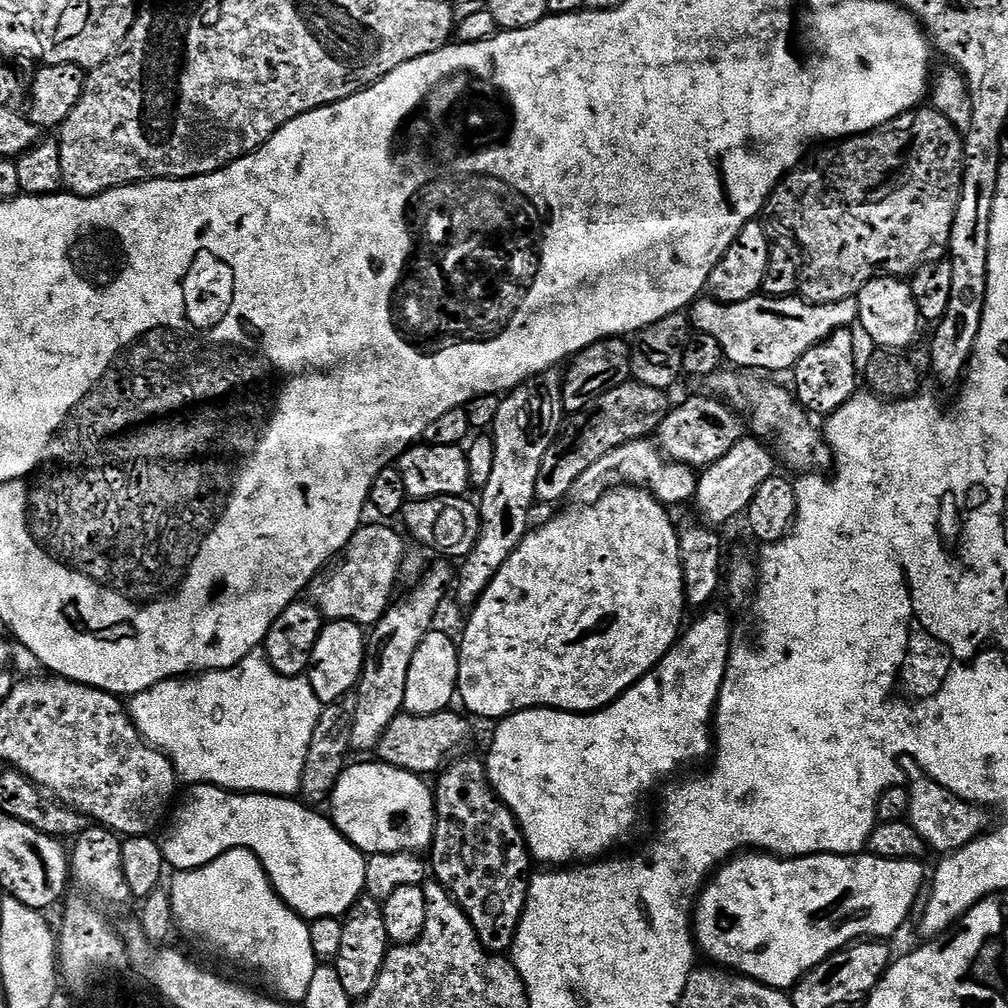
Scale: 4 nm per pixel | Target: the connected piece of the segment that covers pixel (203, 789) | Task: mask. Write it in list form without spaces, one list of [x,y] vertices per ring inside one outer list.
[[[194,784],[187,791],[188,793],[184,797],[181,795],[178,803],[171,809],[166,827],[163,829],[164,837],[159,837],[158,840],[164,863],[169,869],[189,872],[214,862],[214,858],[230,850],[245,848],[260,859],[272,889],[282,898],[282,902],[309,922],[316,919],[347,917],[348,911],[365,895],[368,865],[365,853],[359,852],[336,829],[336,825],[325,813],[323,816],[322,813],[315,812],[312,809],[315,807],[296,798],[261,796],[258,792],[229,792],[228,789],[213,784]]]

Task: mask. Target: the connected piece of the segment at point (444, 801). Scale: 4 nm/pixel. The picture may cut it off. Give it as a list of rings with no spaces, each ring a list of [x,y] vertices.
[[[472,756],[455,760],[439,773],[440,781],[434,784],[436,834],[432,838],[430,849],[430,872],[436,875],[433,876],[435,883],[441,884],[447,892],[451,892],[452,899],[468,915],[468,921],[476,931],[480,945],[493,954],[504,954],[512,947],[520,915],[524,912],[524,900],[528,897],[530,879],[530,857],[524,847],[524,836],[520,833],[519,824],[512,817],[511,810],[505,807],[496,795],[492,783],[488,780],[485,761],[475,760]]]

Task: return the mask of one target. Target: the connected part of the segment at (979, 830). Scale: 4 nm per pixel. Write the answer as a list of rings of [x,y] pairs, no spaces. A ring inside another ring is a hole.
[[[919,778],[912,784],[908,792],[907,823],[912,825],[933,853],[949,854],[964,848],[972,840],[977,840],[989,831],[989,813],[983,807],[969,804],[960,796],[955,796],[938,782],[927,778]]]

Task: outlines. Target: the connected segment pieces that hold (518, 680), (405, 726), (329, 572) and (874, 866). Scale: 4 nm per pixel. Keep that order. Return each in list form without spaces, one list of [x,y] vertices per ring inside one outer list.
[[[625,486],[605,492],[604,497],[596,504],[568,511],[572,512],[542,525],[541,528],[533,527],[529,531],[523,542],[514,550],[514,554],[506,558],[502,570],[494,574],[490,586],[471,609],[472,617],[464,628],[464,637],[459,637],[460,661],[456,683],[458,700],[474,715],[481,716],[484,720],[499,722],[504,717],[513,716],[514,713],[527,708],[556,708],[559,712],[581,714],[607,708],[631,684],[638,683],[647,672],[652,671],[681,635],[682,625],[685,623],[684,612],[686,613],[684,575],[680,561],[680,533],[677,525],[672,525],[672,520],[668,517],[669,509],[655,500],[647,490]]]
[[[445,710],[433,716],[401,714],[394,718],[394,722],[390,722],[386,734],[382,734],[378,745],[379,759],[385,764],[414,772],[424,778],[427,777],[427,772],[439,773],[445,767],[449,757],[453,755],[451,752],[467,736],[468,724],[456,713],[456,710]]]
[[[365,523],[361,526],[340,555],[312,581],[310,600],[325,621],[349,620],[361,626],[375,626],[392,607],[392,595],[396,592],[400,567],[404,564],[405,537],[399,531],[396,533],[394,529],[387,528],[384,525],[387,523],[376,523],[380,524]]]
[[[819,852],[816,856],[797,856],[795,858],[781,858],[771,854],[737,854],[731,860],[720,865],[714,875],[703,885],[702,891],[694,904],[694,939],[699,951],[709,956],[711,963],[723,966],[733,973],[756,980],[760,984],[769,984],[771,988],[781,990],[791,989],[814,966],[818,966],[828,956],[834,955],[841,948],[849,947],[853,942],[863,941],[865,938],[888,938],[892,936],[908,920],[916,899],[920,896],[920,887],[925,887],[924,867],[918,860],[887,860],[881,856],[871,854],[857,854],[854,856],[835,856],[832,852]]]

